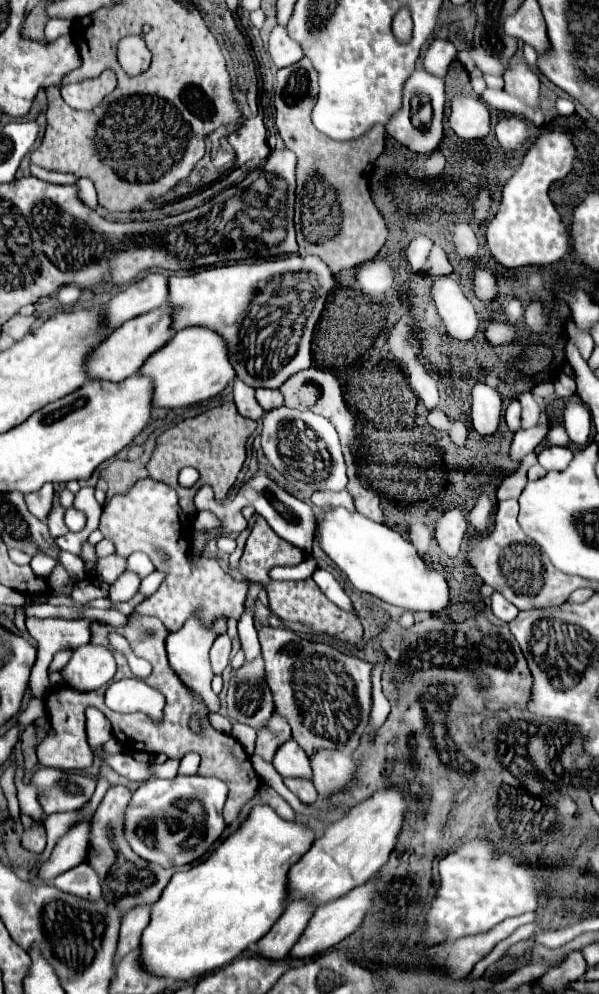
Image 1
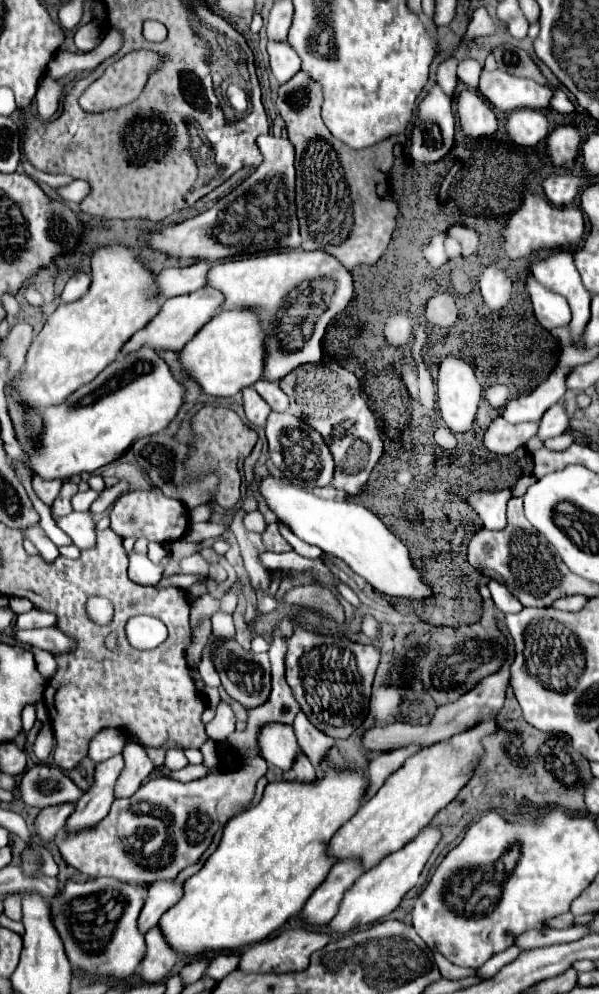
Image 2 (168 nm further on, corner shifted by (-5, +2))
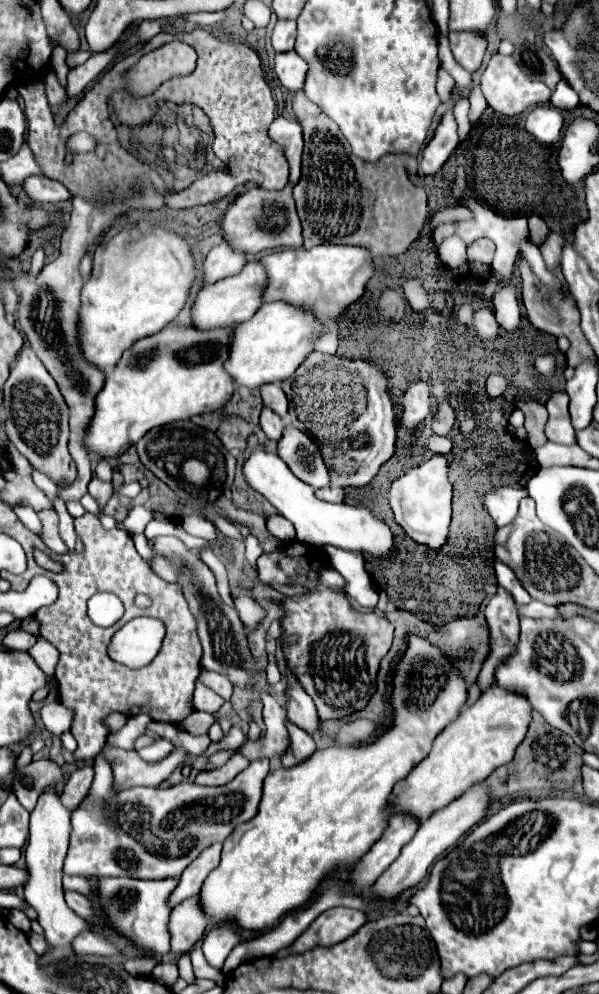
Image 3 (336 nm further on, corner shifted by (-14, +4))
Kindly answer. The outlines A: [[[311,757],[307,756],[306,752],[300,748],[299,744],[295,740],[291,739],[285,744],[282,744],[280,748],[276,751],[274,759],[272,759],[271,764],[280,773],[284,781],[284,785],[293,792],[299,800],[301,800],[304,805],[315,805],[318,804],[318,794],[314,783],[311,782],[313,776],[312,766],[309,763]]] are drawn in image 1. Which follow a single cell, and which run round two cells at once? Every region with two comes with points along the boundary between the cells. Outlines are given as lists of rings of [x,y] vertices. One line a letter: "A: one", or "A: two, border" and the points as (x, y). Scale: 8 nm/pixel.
A: two, border (283, 779), (285, 777), (298, 777), (310, 780)

